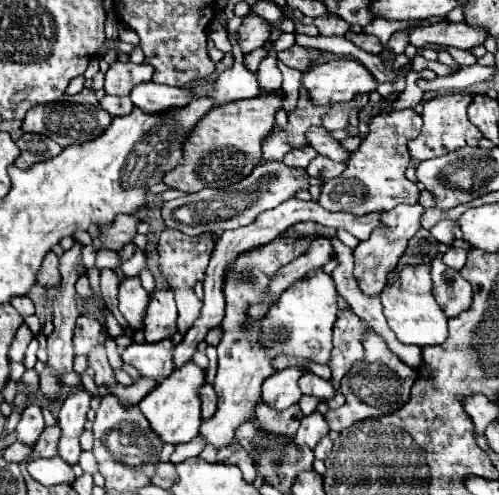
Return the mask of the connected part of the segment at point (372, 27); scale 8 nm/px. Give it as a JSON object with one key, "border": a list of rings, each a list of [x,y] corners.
{"border":[[[376,18],[376,20],[372,20],[368,26],[364,26],[362,30],[368,32],[368,34],[378,36],[383,47],[387,50],[387,43],[390,36],[392,36],[396,30],[402,30],[402,28],[412,26],[412,24],[414,24],[414,22],[386,22],[386,20],[382,20],[382,18]]]}

